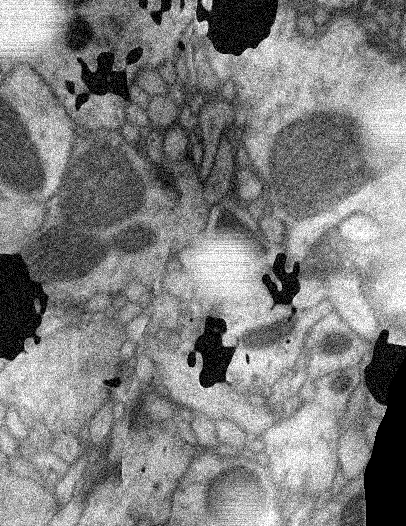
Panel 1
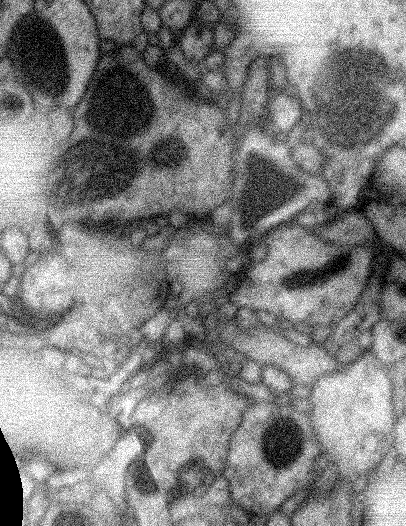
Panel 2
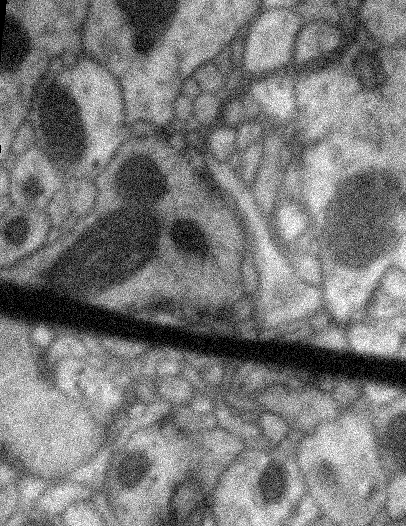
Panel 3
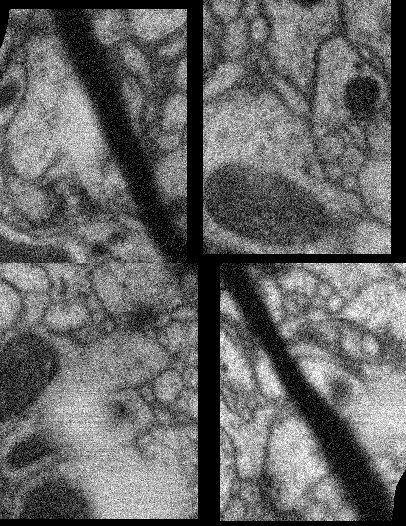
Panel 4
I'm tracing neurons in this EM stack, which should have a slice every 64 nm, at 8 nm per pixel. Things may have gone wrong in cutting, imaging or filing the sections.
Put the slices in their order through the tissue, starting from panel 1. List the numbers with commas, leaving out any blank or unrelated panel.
1, 2, 3, 4

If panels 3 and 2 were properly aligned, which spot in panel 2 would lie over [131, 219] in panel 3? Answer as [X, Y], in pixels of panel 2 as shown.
[113, 144]

